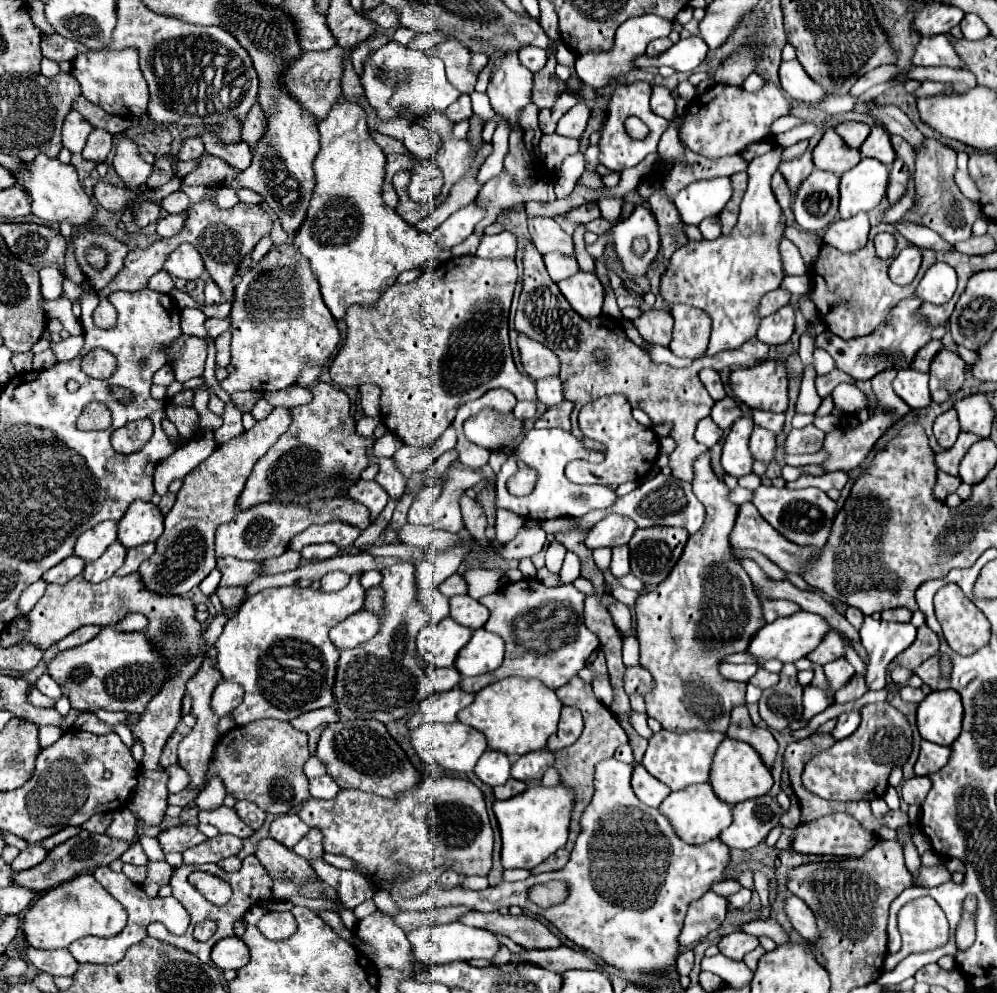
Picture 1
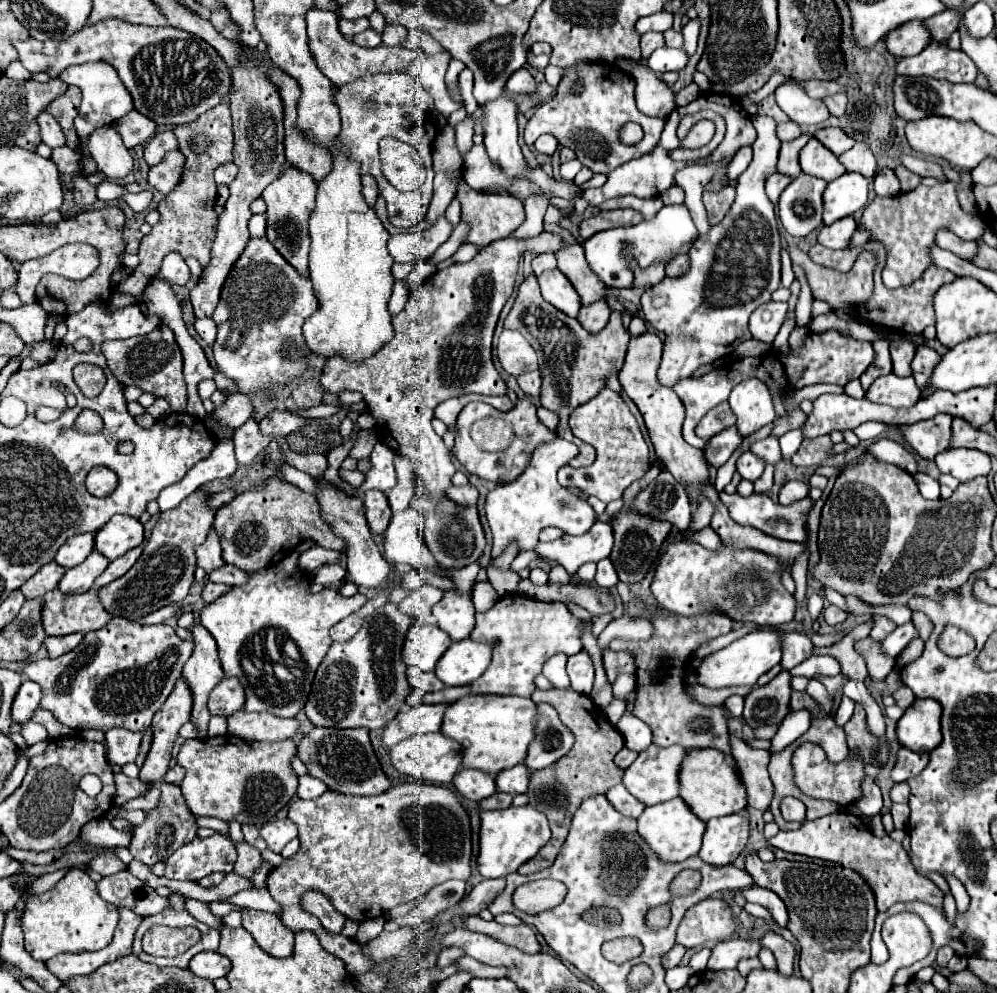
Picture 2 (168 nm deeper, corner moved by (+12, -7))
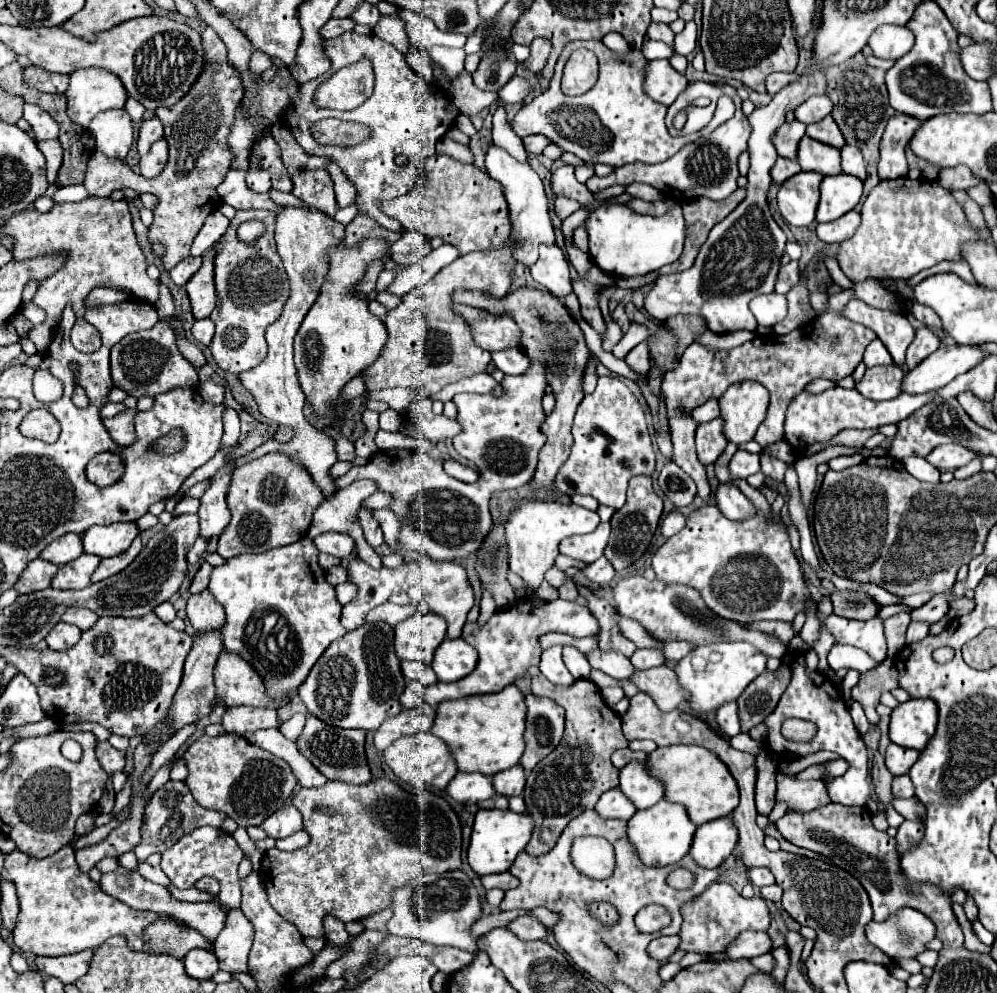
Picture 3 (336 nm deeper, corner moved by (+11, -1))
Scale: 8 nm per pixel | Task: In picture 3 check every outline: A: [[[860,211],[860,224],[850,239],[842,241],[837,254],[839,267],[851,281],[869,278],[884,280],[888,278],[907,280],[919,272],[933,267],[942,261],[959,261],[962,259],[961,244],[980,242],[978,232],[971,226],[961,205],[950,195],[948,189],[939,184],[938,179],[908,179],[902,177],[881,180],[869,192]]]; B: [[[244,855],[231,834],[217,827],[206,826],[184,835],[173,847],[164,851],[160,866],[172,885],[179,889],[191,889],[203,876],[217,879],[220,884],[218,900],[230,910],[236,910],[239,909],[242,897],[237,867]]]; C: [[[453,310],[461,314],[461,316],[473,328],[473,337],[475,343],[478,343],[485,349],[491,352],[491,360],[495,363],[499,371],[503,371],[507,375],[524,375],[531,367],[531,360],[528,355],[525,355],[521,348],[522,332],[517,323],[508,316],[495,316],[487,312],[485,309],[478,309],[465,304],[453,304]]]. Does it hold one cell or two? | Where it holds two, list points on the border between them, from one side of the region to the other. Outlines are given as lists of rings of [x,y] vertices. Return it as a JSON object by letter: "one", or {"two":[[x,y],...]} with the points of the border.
{"A":"one","B":"one","C":{"two":[[519,350],[506,349],[491,352]]}}

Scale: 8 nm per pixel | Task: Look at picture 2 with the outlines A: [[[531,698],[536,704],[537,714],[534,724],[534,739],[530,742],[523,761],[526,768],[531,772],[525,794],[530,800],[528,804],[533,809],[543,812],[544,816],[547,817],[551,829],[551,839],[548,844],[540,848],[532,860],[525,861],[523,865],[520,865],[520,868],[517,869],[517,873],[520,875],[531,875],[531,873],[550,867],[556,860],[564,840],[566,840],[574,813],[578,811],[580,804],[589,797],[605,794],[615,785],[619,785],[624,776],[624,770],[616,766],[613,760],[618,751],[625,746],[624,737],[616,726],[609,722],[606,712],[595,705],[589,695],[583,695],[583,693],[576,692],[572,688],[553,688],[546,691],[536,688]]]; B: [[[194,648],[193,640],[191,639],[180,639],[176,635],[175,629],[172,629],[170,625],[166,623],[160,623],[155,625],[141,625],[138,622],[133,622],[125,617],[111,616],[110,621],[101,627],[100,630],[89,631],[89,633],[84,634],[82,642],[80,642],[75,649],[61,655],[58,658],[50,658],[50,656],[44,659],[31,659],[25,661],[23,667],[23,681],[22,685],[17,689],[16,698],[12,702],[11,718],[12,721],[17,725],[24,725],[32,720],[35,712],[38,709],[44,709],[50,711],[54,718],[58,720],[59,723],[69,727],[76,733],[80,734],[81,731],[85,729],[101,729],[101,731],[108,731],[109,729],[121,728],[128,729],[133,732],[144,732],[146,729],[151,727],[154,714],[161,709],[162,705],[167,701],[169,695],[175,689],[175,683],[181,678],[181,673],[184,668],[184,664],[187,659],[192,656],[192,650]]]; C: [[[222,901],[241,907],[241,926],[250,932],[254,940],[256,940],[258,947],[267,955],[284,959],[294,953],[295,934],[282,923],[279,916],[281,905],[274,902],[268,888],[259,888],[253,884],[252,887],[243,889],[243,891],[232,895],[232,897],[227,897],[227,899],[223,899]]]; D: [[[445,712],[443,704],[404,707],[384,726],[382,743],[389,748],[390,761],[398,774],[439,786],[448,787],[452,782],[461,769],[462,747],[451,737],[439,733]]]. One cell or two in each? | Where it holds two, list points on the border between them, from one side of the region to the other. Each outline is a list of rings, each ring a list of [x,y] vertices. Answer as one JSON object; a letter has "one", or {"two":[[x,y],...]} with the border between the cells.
{"A":{"two":[[536,704],[547,702],[555,710],[572,735],[573,743],[561,757],[531,772]]},"B":{"two":[[24,677],[31,679],[41,691],[38,703],[39,708]]},"C":{"two":[[241,908],[248,906],[278,914]]},"D":{"two":[[438,732],[413,734],[388,747]]}}

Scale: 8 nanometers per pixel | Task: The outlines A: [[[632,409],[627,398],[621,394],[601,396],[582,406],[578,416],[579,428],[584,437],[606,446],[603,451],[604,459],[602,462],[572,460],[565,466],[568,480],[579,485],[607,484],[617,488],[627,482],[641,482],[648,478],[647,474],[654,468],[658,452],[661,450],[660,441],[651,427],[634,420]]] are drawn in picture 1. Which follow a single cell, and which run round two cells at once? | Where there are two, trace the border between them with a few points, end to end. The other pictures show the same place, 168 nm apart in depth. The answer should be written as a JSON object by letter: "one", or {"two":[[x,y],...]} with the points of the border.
{"A":"one"}

